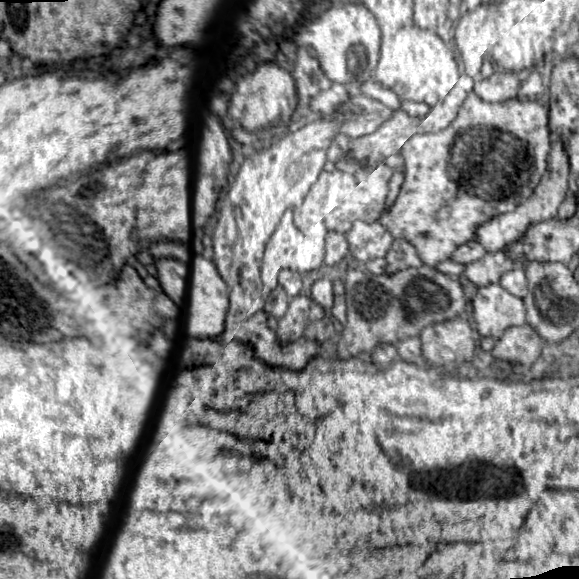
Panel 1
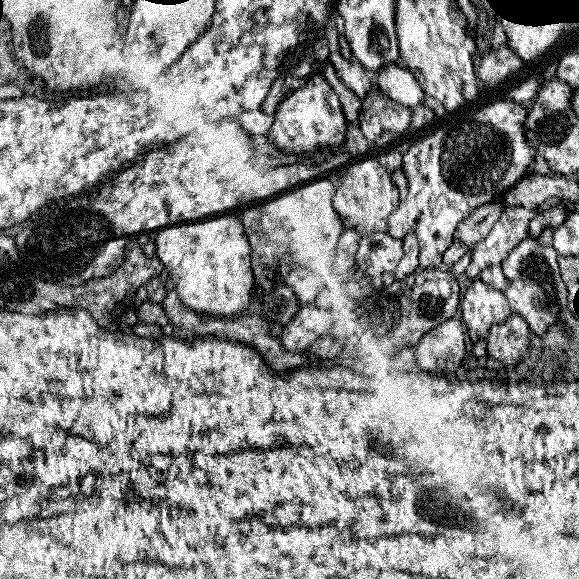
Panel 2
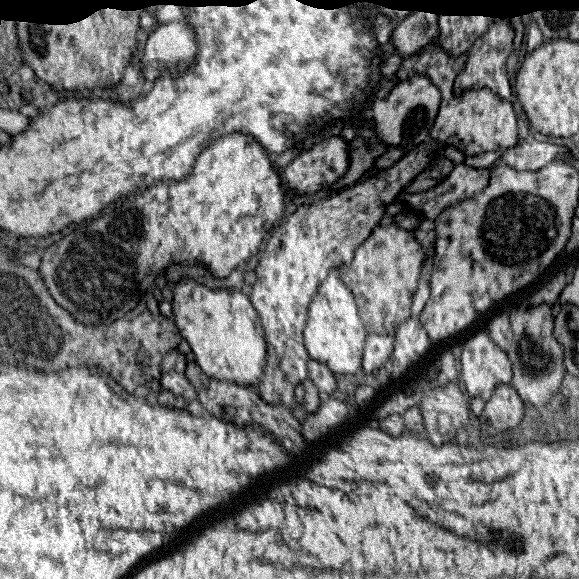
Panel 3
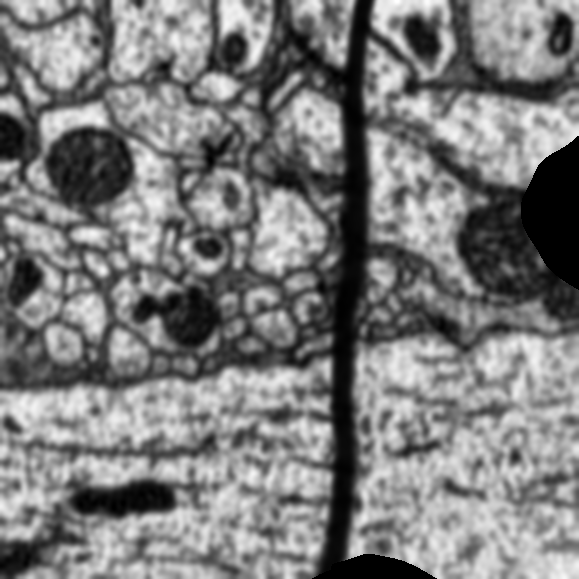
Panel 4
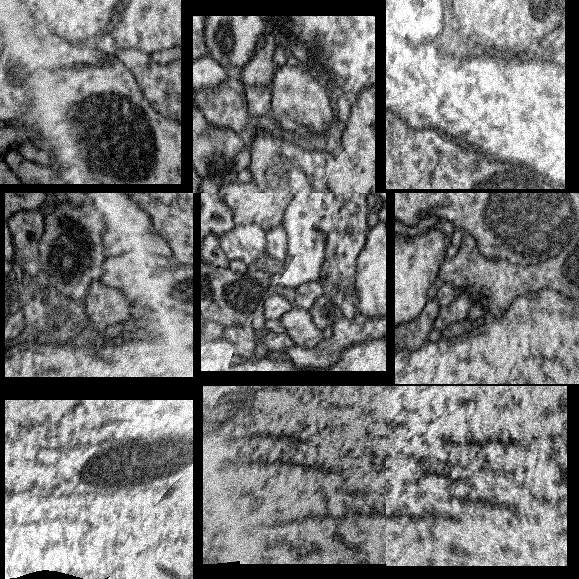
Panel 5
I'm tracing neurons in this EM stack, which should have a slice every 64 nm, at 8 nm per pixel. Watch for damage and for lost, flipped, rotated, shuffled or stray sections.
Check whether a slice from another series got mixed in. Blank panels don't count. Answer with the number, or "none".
none

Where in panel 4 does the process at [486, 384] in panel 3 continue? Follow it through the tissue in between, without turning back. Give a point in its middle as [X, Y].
[85, 311]

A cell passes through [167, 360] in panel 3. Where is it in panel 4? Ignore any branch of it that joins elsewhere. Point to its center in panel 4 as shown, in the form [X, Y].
[375, 293]

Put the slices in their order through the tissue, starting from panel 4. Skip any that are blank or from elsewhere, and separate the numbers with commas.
4, 2, 5, 1, 3

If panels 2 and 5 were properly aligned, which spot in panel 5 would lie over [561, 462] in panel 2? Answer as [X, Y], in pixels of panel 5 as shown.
[43, 434]

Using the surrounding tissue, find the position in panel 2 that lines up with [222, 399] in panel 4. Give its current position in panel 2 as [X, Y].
[352, 401]

